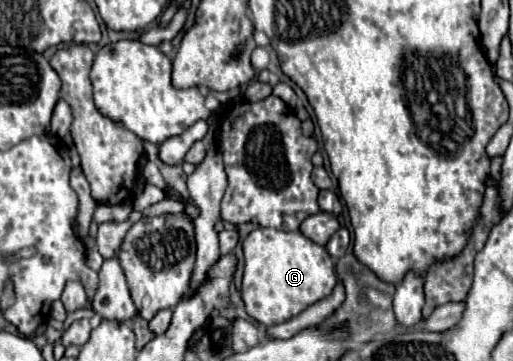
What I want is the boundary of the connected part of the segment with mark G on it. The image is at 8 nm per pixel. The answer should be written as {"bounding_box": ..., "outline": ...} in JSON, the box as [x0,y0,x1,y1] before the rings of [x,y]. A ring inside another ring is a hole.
{"bounding_box":[242,228,336,326],"outline":[[[258,228],[250,232],[244,240],[244,258],[242,300],[246,312],[262,326],[276,326],[298,316],[308,306],[330,296],[336,286],[334,264],[326,248],[298,230],[282,232],[276,228]]]}

